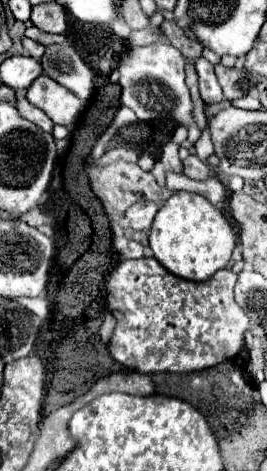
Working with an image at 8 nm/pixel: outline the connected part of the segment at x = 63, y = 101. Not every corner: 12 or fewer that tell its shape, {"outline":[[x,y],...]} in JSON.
{"outline":[[46,74],[26,90],[54,124],[70,126],[82,102]]}

